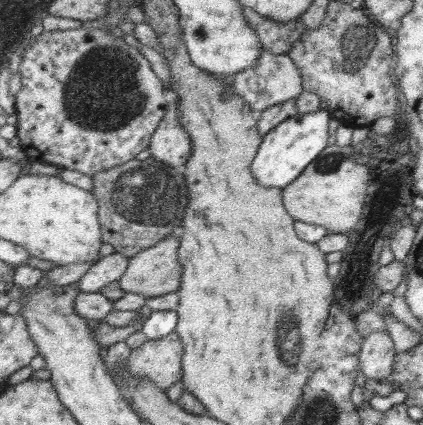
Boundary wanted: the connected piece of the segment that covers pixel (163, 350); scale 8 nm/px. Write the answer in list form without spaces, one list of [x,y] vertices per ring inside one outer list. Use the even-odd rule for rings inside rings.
[[[176,331],[158,340],[148,339],[130,352],[128,370],[138,380],[148,380],[162,392],[182,381],[183,342]]]

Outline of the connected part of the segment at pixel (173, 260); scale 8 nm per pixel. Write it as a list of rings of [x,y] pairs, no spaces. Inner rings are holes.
[[[178,233],[172,234],[160,240],[155,246],[138,252],[129,260],[127,269],[119,278],[120,287],[127,293],[140,293],[144,297],[157,297],[171,292],[177,292],[180,288],[180,276],[182,276],[182,263],[179,260]]]

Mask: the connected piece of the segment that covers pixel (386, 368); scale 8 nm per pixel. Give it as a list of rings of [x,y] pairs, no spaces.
[[[375,331],[363,338],[359,372],[370,380],[380,381],[388,378],[394,368],[393,358],[396,350],[389,333]]]

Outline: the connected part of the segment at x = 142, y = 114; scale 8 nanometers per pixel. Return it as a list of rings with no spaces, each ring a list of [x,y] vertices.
[[[96,25],[78,29],[42,31],[34,38],[32,46],[25,50],[22,62],[19,64],[20,82],[22,87],[15,97],[15,106],[12,113],[17,116],[17,136],[20,147],[30,160],[40,161],[57,167],[62,166],[70,170],[80,171],[84,175],[93,176],[94,173],[108,170],[136,158],[142,150],[148,148],[152,134],[162,120],[169,102],[164,99],[163,83],[150,67],[150,63],[136,47],[128,45],[122,38],[114,36],[110,30],[100,29]]]

